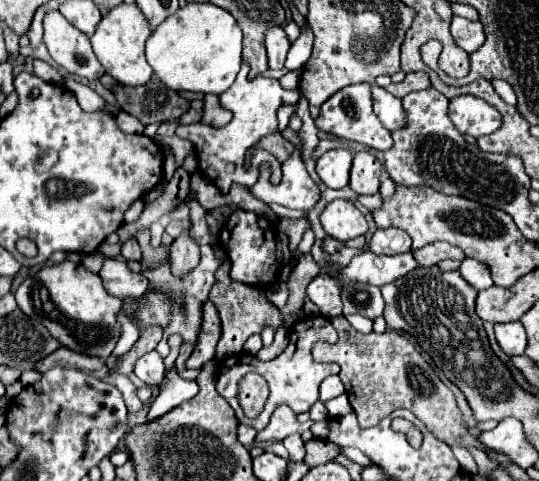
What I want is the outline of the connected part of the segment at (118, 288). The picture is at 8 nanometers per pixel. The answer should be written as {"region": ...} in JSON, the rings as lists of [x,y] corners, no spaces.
{"region":[[[108,258],[100,270],[100,278],[104,280],[104,288],[118,298],[138,298],[148,290],[148,278],[144,274],[134,274],[126,262]]]}

